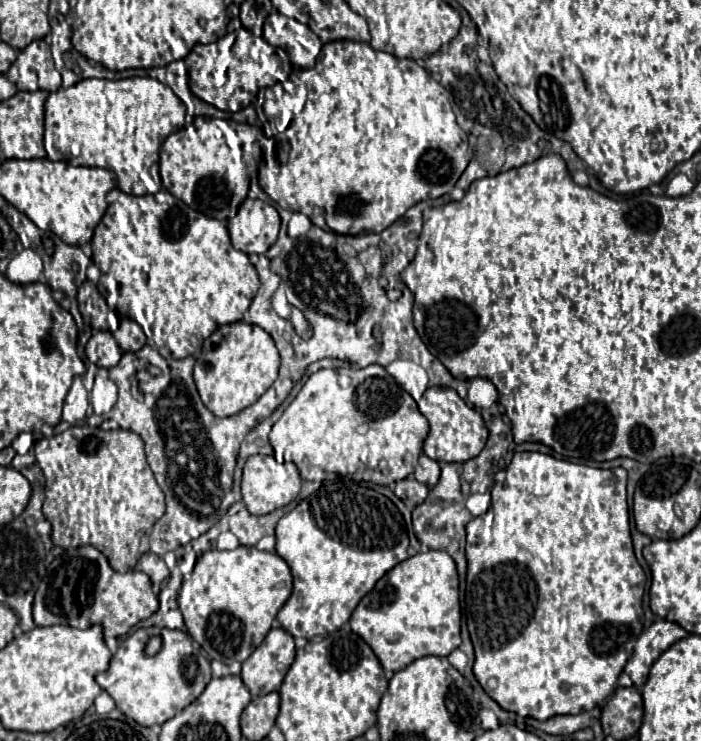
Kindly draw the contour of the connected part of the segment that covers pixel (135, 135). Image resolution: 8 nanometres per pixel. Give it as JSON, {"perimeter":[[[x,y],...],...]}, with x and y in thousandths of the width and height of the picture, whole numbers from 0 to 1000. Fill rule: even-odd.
{"perimeter":[[[127,105],[70,127],[63,148],[61,194],[70,216],[153,227],[167,235],[170,256],[204,265],[230,256],[227,200],[247,175],[261,173],[261,165],[264,140],[238,113],[221,105]]]}

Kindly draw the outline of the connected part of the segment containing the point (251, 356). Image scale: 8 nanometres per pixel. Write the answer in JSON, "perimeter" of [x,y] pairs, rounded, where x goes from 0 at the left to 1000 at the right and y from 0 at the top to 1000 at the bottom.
{"perimeter":[[[344,432],[344,435],[312,440],[292,459],[290,472],[287,472],[287,480],[281,483],[278,497],[275,497],[275,510],[278,510],[278,518],[281,518],[281,526],[284,526],[284,534],[287,534],[290,545],[307,561],[324,564],[324,561],[332,561],[332,559],[350,553],[352,548],[364,545],[381,529],[381,524],[392,516],[395,499],[398,499],[398,478],[395,478],[395,470],[392,470],[389,456],[375,443],[361,440],[361,437],[352,437],[352,435]]]}

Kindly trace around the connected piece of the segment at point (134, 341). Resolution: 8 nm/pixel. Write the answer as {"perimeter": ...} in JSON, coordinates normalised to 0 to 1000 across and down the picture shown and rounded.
{"perimeter":[[[181,428],[171,432],[170,445],[161,453],[164,453],[164,459],[175,475],[195,475],[207,467],[204,443]]]}

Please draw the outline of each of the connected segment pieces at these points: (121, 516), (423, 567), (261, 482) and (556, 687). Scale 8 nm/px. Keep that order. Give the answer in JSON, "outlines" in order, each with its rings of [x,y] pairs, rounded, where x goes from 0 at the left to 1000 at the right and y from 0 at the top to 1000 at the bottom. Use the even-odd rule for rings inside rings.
{"outlines":[[[[124,572],[50,596],[47,610],[64,640],[61,694],[76,710],[78,737],[130,734],[153,750],[167,772],[184,772],[195,761],[204,721],[235,691],[235,667],[207,621],[204,605],[204,591],[187,580],[150,583]]],[[[612,742],[606,748],[592,748],[578,758],[569,758],[555,769],[535,794],[512,812],[501,829],[501,850],[512,856],[535,880],[549,904],[572,904],[595,888],[603,885],[641,885],[658,869],[658,818],[655,818],[655,783],[646,753],[632,742]]],[[[358,615],[347,632],[344,667],[352,688],[364,696],[384,694],[395,686],[409,683],[428,664],[431,645],[418,626],[398,626],[389,615]],[[409,632],[409,634],[407,634]]],[[[738,610],[732,615],[732,623],[723,629],[720,634],[720,648],[718,650],[706,650],[706,656],[700,659],[700,683],[689,696],[680,696],[675,699],[669,707],[665,709],[665,738],[663,746],[666,753],[666,796],[663,796],[663,837],[666,837],[666,848],[669,848],[669,856],[672,856],[672,864],[675,864],[675,872],[678,872],[678,896],[675,896],[675,910],[680,915],[680,920],[689,926],[689,931],[723,961],[735,961],[740,966],[757,966],[763,972],[783,972],[789,966],[797,966],[797,964],[826,964],[832,958],[846,958],[854,947],[860,947],[877,928],[880,928],[880,918],[883,918],[883,910],[889,907],[892,901],[892,893],[900,888],[903,883],[903,872],[914,856],[914,848],[917,848],[917,799],[920,799],[920,772],[917,767],[912,764],[906,748],[903,748],[903,734],[900,734],[900,721],[897,721],[897,686],[894,680],[894,637],[889,632],[874,632],[874,634],[857,634],[857,632],[843,632],[843,629],[835,626],[822,626],[817,623],[809,623],[809,621],[795,621],[789,615],[780,615],[780,613],[772,613],[772,610]]]]}

